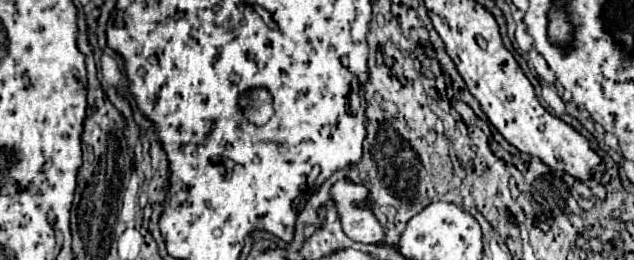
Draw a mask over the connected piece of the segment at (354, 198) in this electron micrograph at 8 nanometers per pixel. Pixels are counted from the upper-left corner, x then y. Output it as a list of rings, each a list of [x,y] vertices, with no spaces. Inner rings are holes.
[[[338,180],[330,188],[330,198],[340,214],[342,228],[348,238],[364,244],[376,244],[384,238],[384,230],[370,208],[370,190],[364,184]]]

